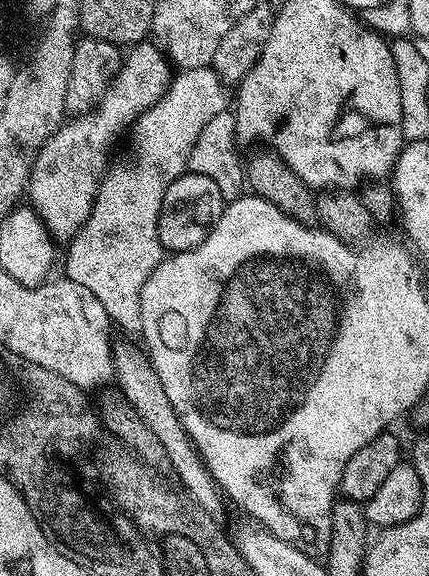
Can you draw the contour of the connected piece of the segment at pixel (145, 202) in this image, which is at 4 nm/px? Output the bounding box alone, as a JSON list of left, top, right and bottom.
[66,67,229,332]

